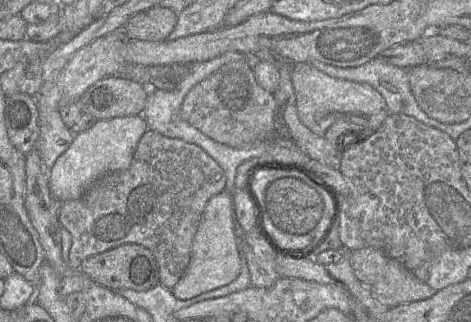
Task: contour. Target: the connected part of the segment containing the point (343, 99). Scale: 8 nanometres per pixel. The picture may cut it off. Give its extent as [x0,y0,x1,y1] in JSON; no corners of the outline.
[291,62,387,136]

